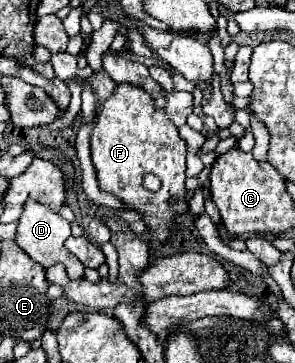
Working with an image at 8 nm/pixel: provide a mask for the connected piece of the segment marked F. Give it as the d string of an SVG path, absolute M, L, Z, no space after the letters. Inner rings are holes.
M122 82L116 86L114 94L98 106L90 134L90 148L100 190L116 194L124 204L138 210L150 228L142 238L150 248L160 246L166 238L170 238L174 218L188 208L184 198L186 142L178 136L178 128L172 126L164 110L154 106L154 98L146 90ZM146 172L160 178L162 188L158 192L148 192L142 186L142 176ZM174 196L178 202L172 204L170 200Z

